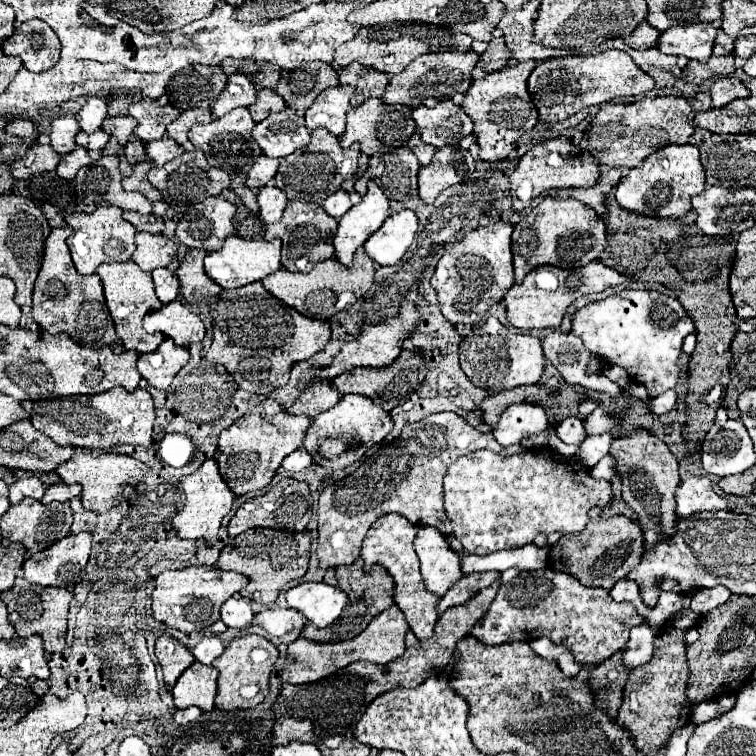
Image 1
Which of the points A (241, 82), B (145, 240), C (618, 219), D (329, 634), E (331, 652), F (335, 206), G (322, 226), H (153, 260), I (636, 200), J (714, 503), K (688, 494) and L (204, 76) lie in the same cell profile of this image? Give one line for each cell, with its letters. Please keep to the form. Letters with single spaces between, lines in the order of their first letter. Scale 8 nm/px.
A
B H
C
D
E
F
G
I
J K
L

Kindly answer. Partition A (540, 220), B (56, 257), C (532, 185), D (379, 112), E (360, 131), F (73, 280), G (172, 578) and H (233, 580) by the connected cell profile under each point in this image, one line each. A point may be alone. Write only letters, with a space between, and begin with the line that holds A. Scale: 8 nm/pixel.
A
B F
C
D E
G H

